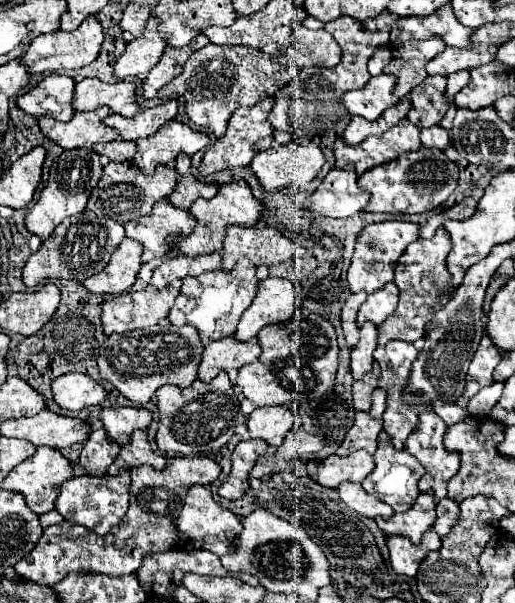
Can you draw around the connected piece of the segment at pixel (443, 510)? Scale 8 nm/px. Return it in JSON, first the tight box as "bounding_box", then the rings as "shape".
{"bounding_box":[432,497,460,537],"shape":[[[444,497],[444,499],[436,505],[436,521],[434,521],[432,529],[434,529],[440,537],[448,535],[450,529],[452,529],[452,525],[456,523],[458,513],[460,513],[458,503],[452,501],[452,499],[448,499],[448,497]]]}

